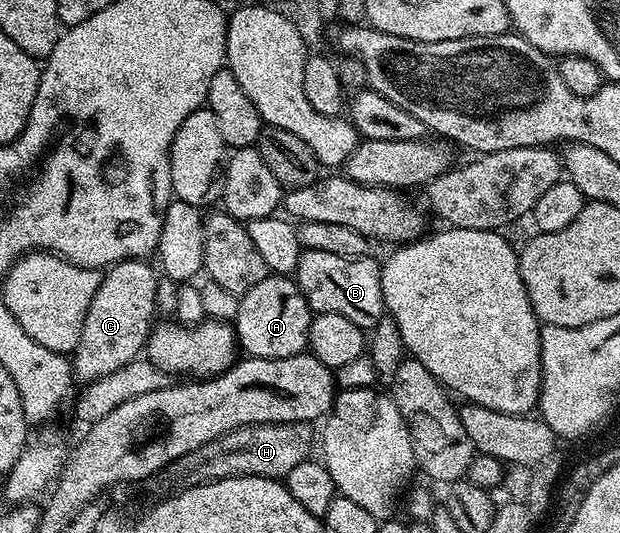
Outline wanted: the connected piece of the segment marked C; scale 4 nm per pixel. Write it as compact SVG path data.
M130 256L125 262L113 263L103 273L102 282L88 307L79 343L72 353L74 376L79 383L89 384L108 376L135 361L143 353L156 322L154 305L158 302L160 279L159 271L154 271L146 262L149 261Z

